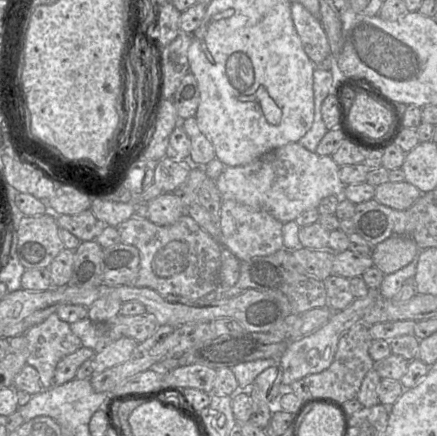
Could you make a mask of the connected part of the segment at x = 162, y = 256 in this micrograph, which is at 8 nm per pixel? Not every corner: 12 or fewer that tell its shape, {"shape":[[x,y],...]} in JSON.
{"shape":[[169,242],[157,251],[153,272],[173,277],[187,267],[187,244]]}

